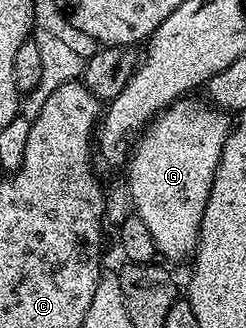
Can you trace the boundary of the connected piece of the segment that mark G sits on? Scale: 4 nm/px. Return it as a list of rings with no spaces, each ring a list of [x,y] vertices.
[[[185,95],[163,108],[137,136],[126,162],[135,216],[146,223],[157,254],[172,261],[189,260],[200,245],[206,199],[230,132],[229,114],[204,101]]]

